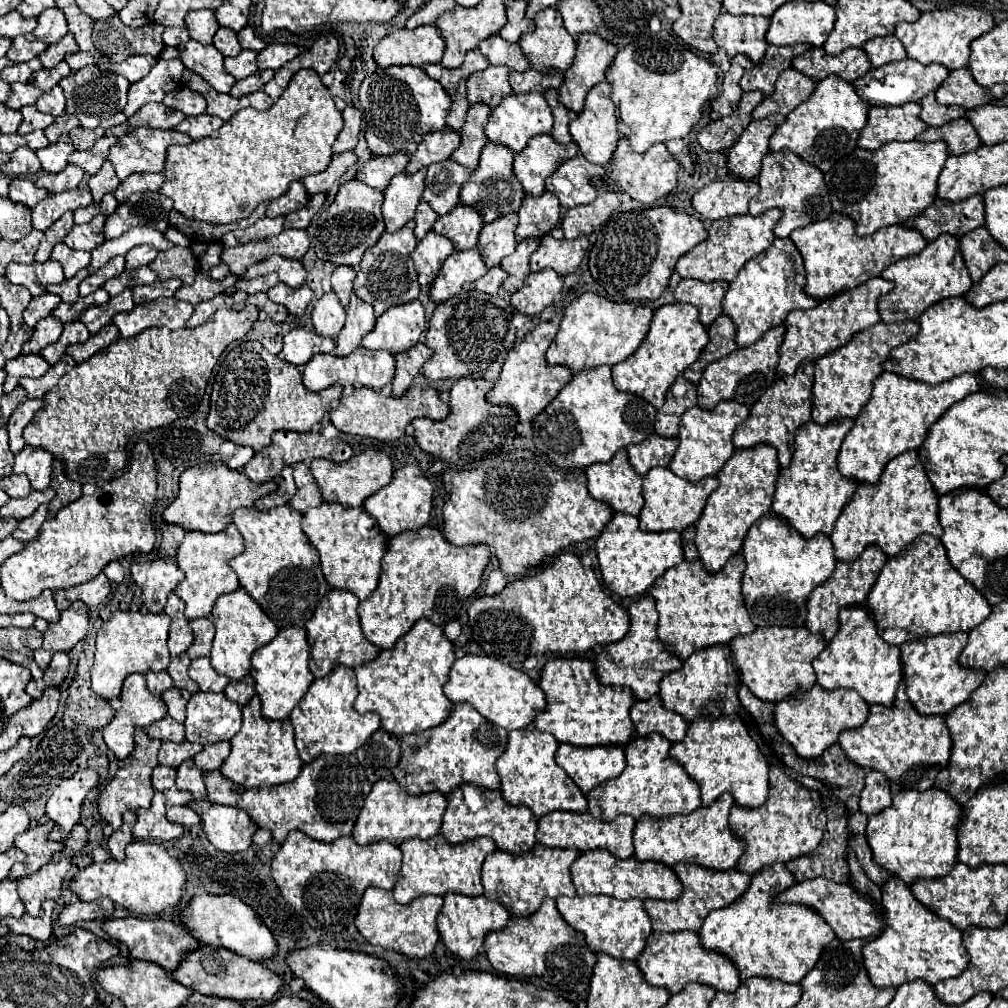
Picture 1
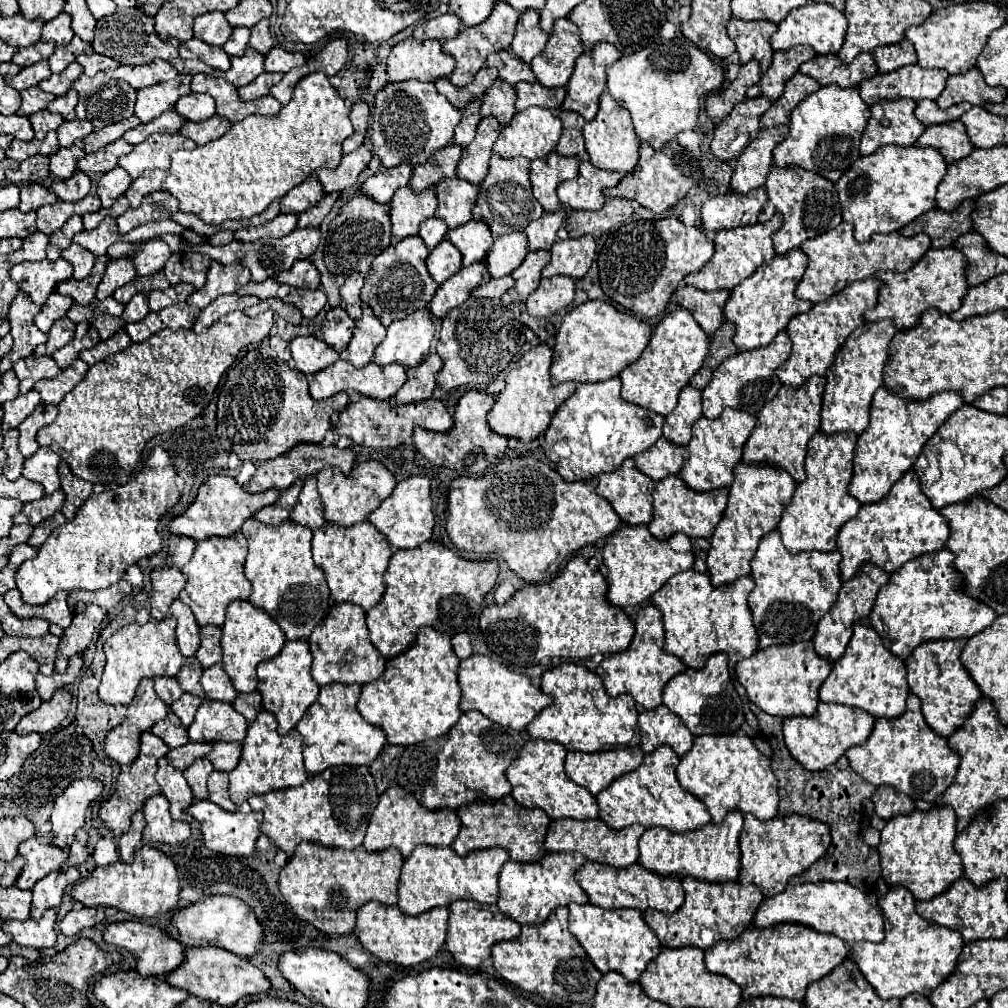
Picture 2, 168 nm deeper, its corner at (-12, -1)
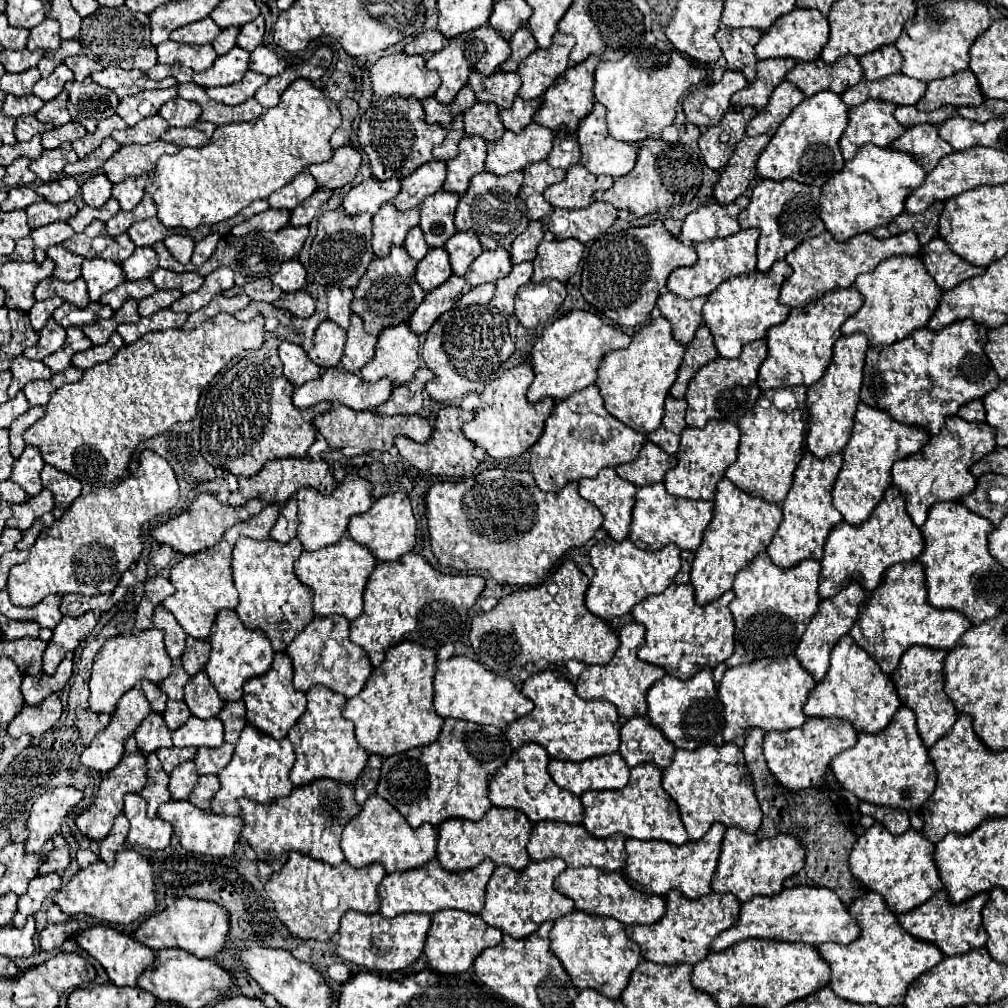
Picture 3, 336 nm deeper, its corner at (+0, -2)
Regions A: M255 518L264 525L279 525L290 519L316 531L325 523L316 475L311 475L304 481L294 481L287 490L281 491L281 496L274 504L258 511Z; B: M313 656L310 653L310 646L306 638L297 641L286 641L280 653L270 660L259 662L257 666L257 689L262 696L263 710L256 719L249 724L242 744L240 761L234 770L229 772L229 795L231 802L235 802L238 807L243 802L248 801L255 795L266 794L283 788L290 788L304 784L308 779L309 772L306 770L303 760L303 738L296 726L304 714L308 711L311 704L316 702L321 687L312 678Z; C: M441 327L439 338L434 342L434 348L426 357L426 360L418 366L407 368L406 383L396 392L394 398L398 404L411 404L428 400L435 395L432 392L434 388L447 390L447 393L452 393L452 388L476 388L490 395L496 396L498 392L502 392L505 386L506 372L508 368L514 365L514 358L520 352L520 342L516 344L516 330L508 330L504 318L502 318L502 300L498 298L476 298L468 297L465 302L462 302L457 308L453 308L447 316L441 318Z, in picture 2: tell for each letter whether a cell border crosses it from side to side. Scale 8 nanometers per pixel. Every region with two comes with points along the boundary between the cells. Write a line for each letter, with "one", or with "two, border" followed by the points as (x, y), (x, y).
A: two, border (303, 481), (296, 500), (289, 518)
B: two, border (263, 710), (267, 709), (276, 718), (276, 730), (280, 734), (295, 729)
C: two, border (434, 349), (442, 360), (441, 367), (435, 374), (435, 382), (438, 387)

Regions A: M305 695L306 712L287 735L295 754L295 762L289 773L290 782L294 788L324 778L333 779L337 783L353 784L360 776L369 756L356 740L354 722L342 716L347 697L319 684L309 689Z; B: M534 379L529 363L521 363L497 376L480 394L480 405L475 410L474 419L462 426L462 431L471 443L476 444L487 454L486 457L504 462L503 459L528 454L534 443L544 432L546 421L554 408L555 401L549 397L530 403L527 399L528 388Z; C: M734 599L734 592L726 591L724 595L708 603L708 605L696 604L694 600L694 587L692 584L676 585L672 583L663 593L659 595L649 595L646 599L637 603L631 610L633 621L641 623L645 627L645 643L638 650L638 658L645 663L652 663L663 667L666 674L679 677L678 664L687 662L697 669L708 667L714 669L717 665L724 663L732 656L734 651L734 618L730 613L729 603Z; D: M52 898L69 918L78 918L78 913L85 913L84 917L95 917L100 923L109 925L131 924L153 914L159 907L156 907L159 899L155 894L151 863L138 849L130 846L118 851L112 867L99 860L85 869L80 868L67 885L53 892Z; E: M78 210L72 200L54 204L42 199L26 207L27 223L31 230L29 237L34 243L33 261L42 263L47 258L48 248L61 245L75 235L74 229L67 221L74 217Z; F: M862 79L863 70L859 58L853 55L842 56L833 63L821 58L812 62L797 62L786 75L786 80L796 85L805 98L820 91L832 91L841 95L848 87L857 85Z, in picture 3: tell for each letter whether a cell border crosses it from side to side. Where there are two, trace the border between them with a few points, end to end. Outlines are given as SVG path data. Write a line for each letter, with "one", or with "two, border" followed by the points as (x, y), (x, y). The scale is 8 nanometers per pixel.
A: one
B: one
C: one
D: one
E: two, border (66, 222), (58, 220), (31, 230)
F: one

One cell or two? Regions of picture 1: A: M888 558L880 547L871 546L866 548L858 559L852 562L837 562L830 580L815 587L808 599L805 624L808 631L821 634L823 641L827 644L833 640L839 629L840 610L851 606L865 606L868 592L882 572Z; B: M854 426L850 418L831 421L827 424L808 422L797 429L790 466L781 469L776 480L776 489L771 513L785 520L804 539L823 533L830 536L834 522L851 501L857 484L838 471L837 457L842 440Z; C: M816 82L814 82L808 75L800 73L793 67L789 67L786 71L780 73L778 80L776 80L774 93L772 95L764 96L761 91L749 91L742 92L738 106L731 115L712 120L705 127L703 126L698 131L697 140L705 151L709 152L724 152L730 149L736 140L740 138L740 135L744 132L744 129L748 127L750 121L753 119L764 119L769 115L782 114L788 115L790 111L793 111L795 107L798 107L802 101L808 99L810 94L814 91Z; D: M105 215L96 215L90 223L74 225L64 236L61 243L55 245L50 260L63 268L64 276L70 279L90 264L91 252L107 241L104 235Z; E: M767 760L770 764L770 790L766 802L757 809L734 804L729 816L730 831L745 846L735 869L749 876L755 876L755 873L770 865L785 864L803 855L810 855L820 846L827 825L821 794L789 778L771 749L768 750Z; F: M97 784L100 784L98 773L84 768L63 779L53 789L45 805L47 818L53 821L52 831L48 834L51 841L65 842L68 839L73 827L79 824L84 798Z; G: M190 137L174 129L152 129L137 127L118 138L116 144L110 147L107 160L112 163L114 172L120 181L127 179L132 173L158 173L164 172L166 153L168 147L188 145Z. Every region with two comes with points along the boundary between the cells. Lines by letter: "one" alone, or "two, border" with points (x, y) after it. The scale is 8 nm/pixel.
A: one
B: one
C: two, border (764, 96), (751, 112), (753, 118)
D: two, border (63, 243), (71, 248), (90, 252)
E: one
F: one
G: one

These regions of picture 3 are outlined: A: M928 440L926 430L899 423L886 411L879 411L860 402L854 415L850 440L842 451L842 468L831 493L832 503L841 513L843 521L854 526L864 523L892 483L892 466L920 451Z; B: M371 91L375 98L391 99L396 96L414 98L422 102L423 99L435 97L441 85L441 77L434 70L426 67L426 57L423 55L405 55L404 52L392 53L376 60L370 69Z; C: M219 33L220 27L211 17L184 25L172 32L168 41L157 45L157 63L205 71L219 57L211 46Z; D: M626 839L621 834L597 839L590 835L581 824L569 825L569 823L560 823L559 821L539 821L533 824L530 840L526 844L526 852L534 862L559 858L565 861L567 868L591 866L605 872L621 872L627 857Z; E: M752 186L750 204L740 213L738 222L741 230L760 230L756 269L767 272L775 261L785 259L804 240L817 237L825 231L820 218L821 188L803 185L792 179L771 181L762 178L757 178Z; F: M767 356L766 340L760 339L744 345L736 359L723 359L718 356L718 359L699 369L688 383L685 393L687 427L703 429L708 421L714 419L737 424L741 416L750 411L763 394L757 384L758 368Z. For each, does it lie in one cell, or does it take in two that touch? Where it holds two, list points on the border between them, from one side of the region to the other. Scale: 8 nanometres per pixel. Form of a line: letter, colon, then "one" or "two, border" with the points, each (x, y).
A: one
B: one
C: two, border (169, 40), (187, 44), (210, 44)
D: one
E: one
F: one

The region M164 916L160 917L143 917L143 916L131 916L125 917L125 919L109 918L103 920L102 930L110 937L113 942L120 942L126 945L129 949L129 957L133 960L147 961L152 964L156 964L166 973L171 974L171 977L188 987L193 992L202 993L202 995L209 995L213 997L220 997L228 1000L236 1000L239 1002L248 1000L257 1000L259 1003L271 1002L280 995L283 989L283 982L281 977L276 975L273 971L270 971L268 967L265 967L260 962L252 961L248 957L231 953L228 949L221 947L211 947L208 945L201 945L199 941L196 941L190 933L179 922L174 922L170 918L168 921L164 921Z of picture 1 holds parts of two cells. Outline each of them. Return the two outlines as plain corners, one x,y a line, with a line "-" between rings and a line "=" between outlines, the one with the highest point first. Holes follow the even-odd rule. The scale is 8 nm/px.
131,916
125,919
109,918
103,920
102,930
113,942
120,942
129,949
129,957
133,960
147,961
156,964
166,973
172,974
183,961
187,953
191,953
201,946
190,933
179,922
174,922
170,918
164,921
164,916
143,917
=
201,945
187,953
171,977
193,992
239,1002
246,999
257,1000
259,1003
271,1002
280,995
278,989
283,989
281,977
262,963
231,953
228,949
208,945

